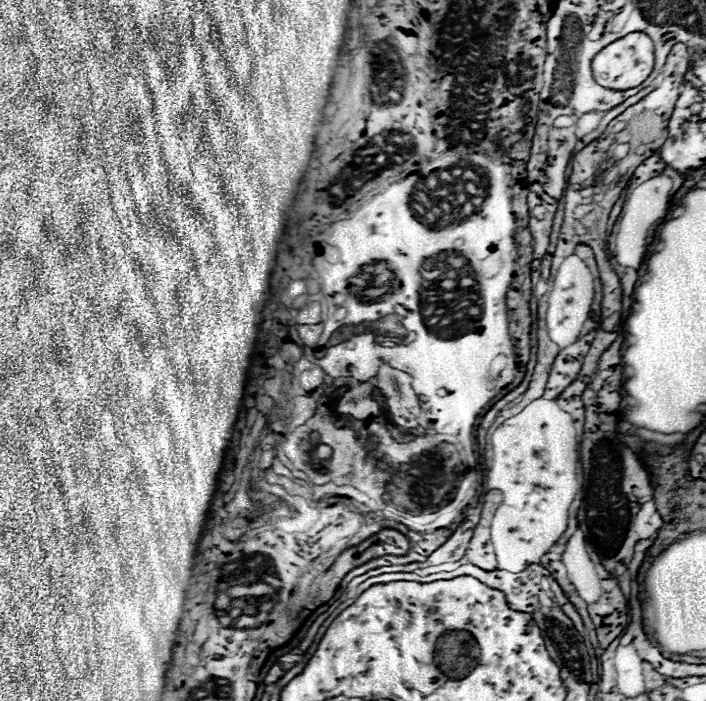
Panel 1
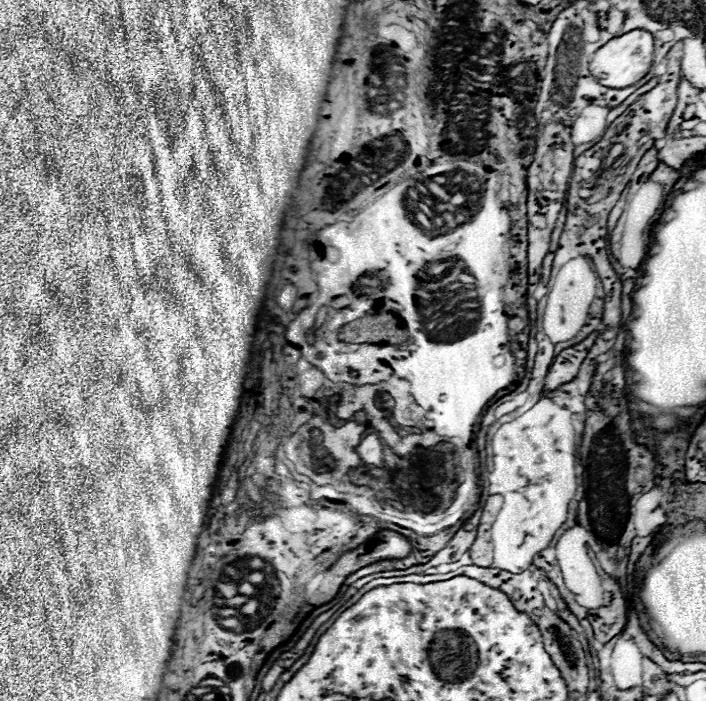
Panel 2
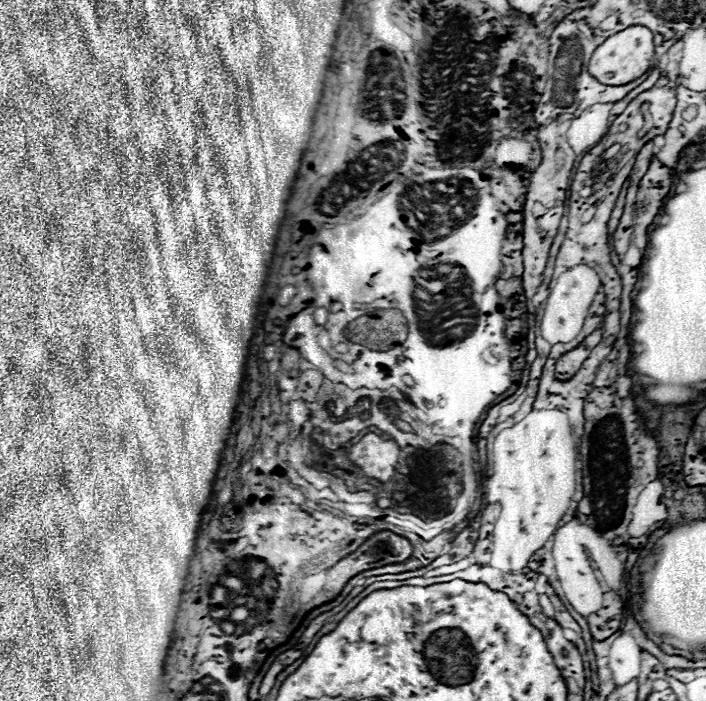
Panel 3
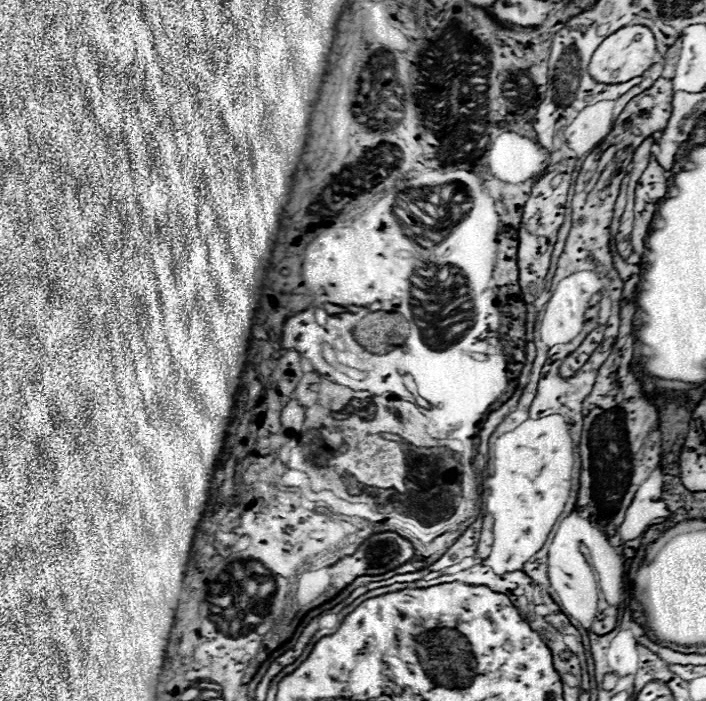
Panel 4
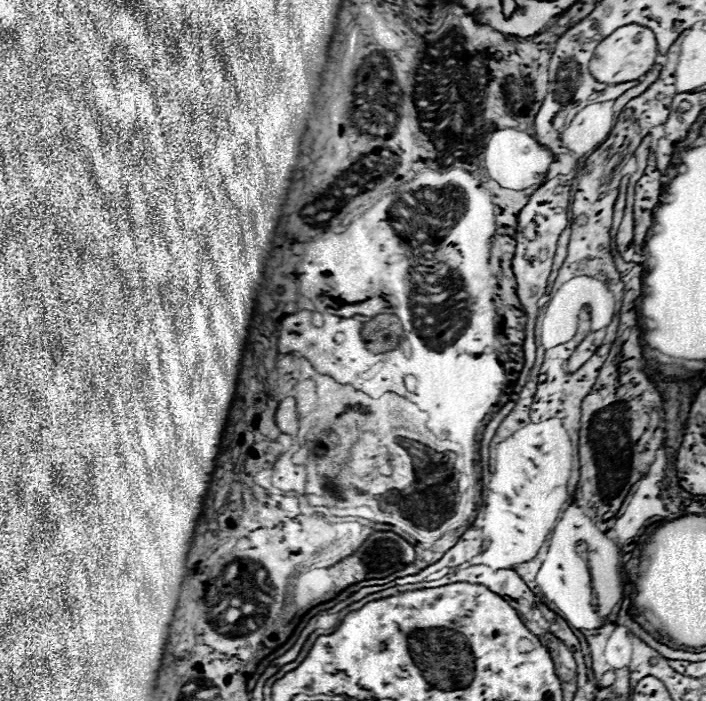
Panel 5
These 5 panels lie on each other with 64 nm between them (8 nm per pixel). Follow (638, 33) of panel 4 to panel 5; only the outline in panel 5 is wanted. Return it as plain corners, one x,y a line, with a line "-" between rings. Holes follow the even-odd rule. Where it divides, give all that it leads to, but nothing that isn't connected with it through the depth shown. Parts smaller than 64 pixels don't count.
628,24
614,30
608,38
604,38
596,46
594,56
590,60
590,74
598,82
604,82
604,84
620,84
620,82
638,80
656,64
656,56
658,56
658,44
656,44
654,32
646,26

